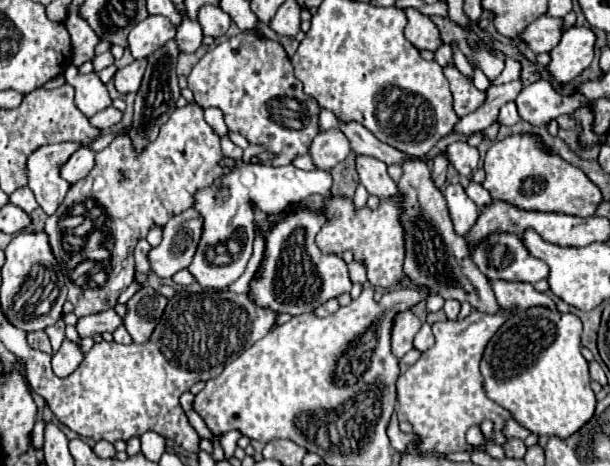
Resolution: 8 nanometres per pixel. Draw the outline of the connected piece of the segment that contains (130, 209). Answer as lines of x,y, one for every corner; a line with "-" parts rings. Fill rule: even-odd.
198,104
176,108
170,120
160,128
158,138
142,152
134,152
130,136
118,136
108,148
96,154
96,164
90,174
68,190
64,202
56,214
46,220
44,228
44,232
50,236
54,256
66,276
68,300
74,304
74,314
78,318
110,310
118,304
118,296
134,282
136,270
132,254
136,242
146,238
150,228
164,226
172,216
190,208
198,190
208,188
218,178
230,174
234,168
222,166
222,158
224,154
220,150
220,138
206,124
-
76,202
92,202
98,204
98,208
104,208
102,224
104,230
110,230
112,240
112,248
108,248
108,256
104,260
90,260
84,254
76,264
64,250
58,222

